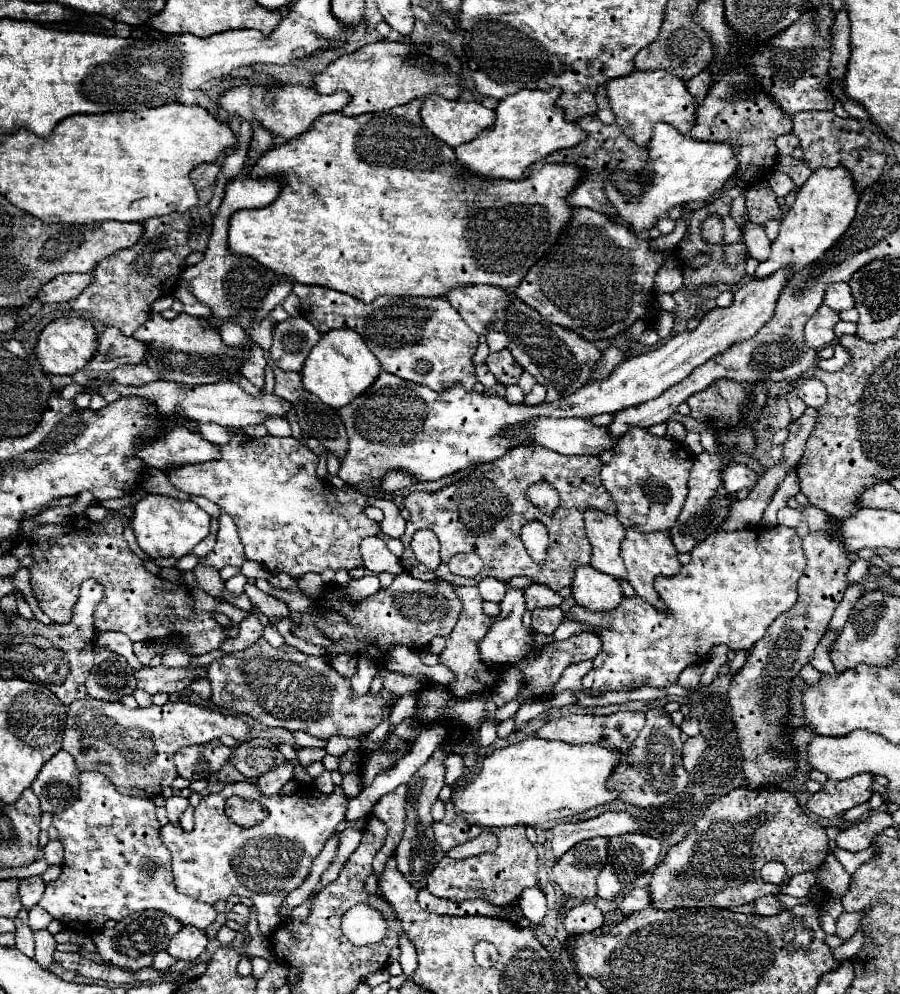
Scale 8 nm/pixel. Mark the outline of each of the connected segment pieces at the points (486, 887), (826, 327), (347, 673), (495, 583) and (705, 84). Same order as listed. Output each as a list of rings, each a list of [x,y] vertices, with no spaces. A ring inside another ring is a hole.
[[[507,826],[491,830],[499,838],[499,846],[491,854],[473,856],[467,860],[443,858],[427,878],[427,888],[433,896],[463,902],[471,898],[483,898],[497,906],[511,906],[517,902],[525,886],[537,886],[539,858],[533,844],[525,838],[525,826]]]
[[[823,304],[811,316],[811,320],[805,324],[805,342],[815,350],[819,350],[823,346],[829,346],[835,338],[833,328],[835,328],[837,322],[839,322],[839,312],[831,310],[829,306]]]
[[[353,654],[333,656],[333,658],[329,660],[329,664],[331,664],[331,666],[333,666],[341,676],[345,676],[345,678],[351,678],[351,676],[353,676],[353,672],[355,672],[355,666],[357,666],[357,662],[355,662]]]
[[[485,578],[479,582],[479,592],[487,602],[501,602],[507,592],[507,582],[501,582],[497,578]]]
[[[705,70],[705,72],[697,74],[695,78],[687,80],[687,88],[689,88],[689,92],[695,96],[695,100],[697,100],[697,102],[701,102],[701,100],[705,98],[705,94],[709,92],[711,82],[713,82],[713,80],[711,80],[711,74]]]

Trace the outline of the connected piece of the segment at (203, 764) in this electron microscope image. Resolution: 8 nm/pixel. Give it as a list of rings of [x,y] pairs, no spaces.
[[[219,740],[201,744],[201,746],[187,746],[175,754],[177,772],[181,778],[199,780],[209,778],[215,774],[231,756],[231,750],[223,746]]]

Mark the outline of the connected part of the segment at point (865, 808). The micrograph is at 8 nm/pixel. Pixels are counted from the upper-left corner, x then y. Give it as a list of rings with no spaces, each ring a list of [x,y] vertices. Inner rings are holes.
[[[865,802],[865,804],[861,804],[861,806],[857,806],[857,808],[851,808],[849,812],[845,812],[841,820],[843,820],[843,822],[857,822],[857,820],[859,820],[863,814],[867,814],[867,812],[869,812],[869,804]]]

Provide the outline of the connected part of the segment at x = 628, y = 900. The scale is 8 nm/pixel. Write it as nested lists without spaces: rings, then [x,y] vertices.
[[[643,888],[631,890],[629,894],[625,894],[619,904],[619,910],[623,912],[623,916],[629,916],[629,914],[645,910],[645,908],[649,908],[649,896],[647,896],[647,890],[643,890]]]

